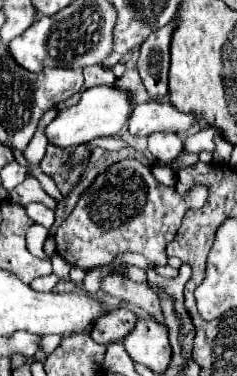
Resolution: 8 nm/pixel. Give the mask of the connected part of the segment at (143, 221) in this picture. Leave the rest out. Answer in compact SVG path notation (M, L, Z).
M121 160L119 164L113 164L111 168L107 168L107 172L97 176L97 180L83 192L73 214L59 226L59 230L55 234L57 252L71 266L81 266L83 270L105 266L105 264L113 262L115 254L119 254L119 252L137 252L137 254L143 254L151 264L163 266L163 264L167 264L165 248L175 238L175 234L181 226L181 218L191 208L193 210L202 208L207 201L208 194L208 187L205 185L193 186L185 195L181 196L175 187L160 184L148 187L147 198L145 198L145 166L139 164L137 160Z

